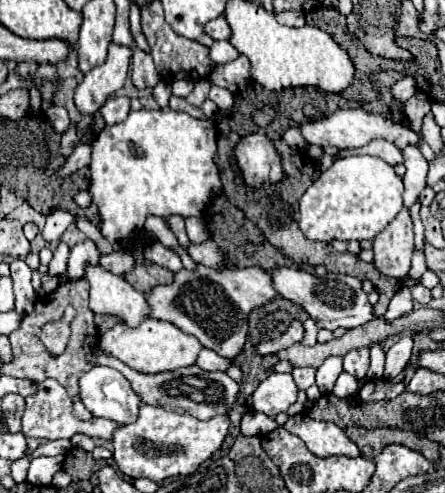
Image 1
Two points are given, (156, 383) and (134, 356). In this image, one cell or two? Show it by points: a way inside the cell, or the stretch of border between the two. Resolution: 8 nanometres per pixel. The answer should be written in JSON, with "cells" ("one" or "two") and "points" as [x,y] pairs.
{"cells":"two","points":[[98,344],[106,354],[115,356],[130,368],[139,370],[144,374],[169,372],[195,365]]}

